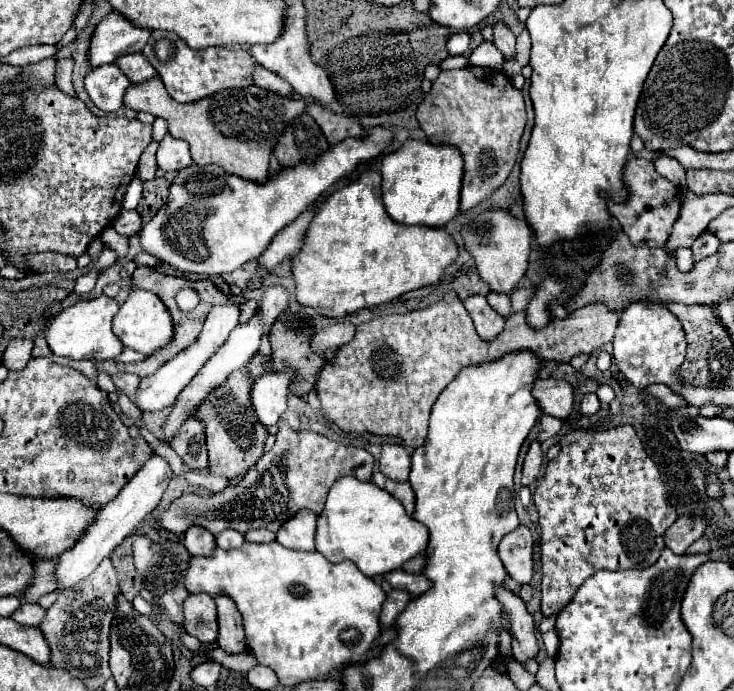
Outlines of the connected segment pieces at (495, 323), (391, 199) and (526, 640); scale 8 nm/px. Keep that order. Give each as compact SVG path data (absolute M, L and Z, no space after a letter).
M471 295L465 301L465 309L469 311L481 339L493 341L499 337L499 333L503 331L505 319L501 315L495 315L495 311L491 309L491 305L483 295Z
M407 141L401 149L381 159L381 197L387 215L395 223L445 227L459 209L463 157L455 147L435 147L425 141Z
M497 589L497 599L503 603L509 623L511 623L511 637L513 637L513 655L519 663L535 659L539 653L533 617L527 613L525 603L513 595L509 589Z

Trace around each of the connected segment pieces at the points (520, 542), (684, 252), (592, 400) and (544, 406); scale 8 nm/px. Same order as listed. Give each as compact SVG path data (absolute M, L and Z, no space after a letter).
M521 525L515 533L503 537L499 543L499 557L507 573L521 585L533 579L533 537L531 531Z
M679 247L675 251L677 267L681 272L689 272L694 268L694 259L690 248Z
M587 393L587 395L581 397L579 413L581 413L581 415L593 415L593 413L599 411L599 407L601 407L601 403L599 403L597 395L595 395L595 393Z
M539 379L531 391L539 403L539 409L551 417L567 419L573 409L573 387L567 381Z

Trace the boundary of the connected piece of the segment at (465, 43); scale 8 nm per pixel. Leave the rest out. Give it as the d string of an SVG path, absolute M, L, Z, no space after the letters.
M455 33L455 35L451 35L451 39L447 41L447 49L449 49L451 55L463 55L463 53L467 53L467 49L469 49L469 41L471 41L469 33Z

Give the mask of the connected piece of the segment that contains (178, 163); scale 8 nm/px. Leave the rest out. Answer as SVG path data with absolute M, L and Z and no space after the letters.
M165 135L159 143L157 165L161 171L181 171L193 163L189 155L189 145L171 135Z

